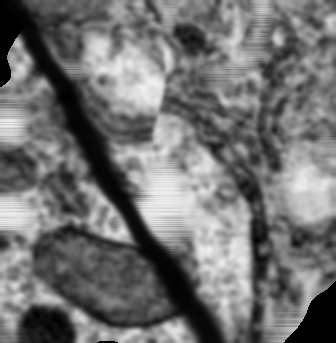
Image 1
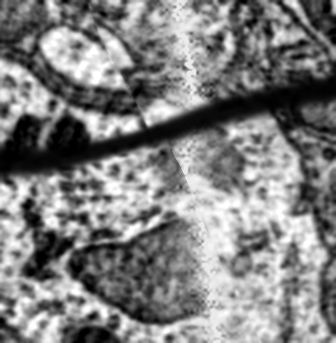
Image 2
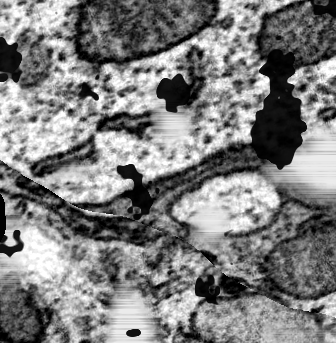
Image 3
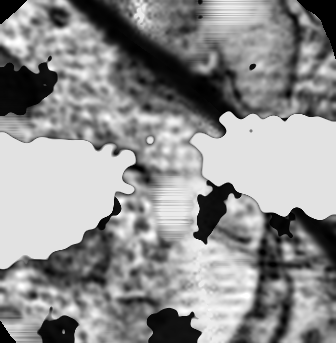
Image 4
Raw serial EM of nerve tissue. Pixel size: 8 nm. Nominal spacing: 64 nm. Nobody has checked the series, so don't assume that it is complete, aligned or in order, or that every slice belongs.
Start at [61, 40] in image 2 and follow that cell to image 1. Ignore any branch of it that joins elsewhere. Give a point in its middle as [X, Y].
[117, 72]

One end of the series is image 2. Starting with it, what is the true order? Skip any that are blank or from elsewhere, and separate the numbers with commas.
2, 1, 3, 4

